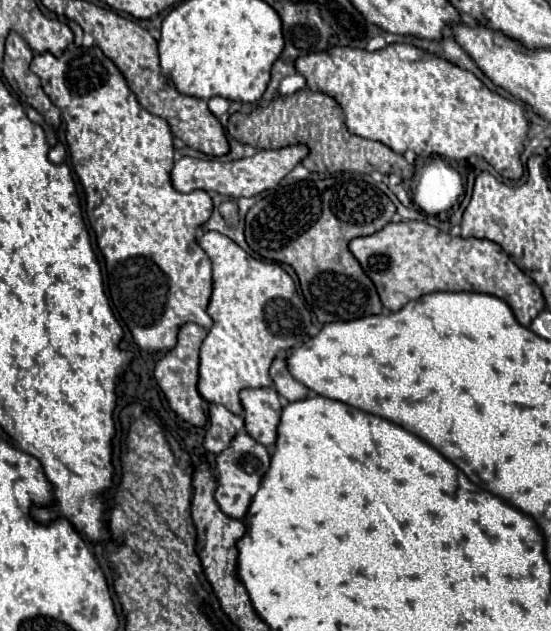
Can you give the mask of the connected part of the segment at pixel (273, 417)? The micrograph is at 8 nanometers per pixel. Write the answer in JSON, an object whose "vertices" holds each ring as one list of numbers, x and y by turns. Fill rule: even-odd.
{"vertices":[[246,388,240,392,240,400,244,406,246,432,266,448,274,448,282,414,278,392,274,388]]}

